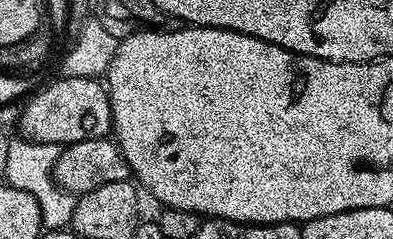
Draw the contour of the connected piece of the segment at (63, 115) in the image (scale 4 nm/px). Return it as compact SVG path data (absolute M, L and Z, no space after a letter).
M64 74L61 77L61 80L46 85L41 92L33 91L27 97L28 105L20 112L23 139L33 140L35 144L67 146L107 137L112 132L112 107L107 87L91 76Z

